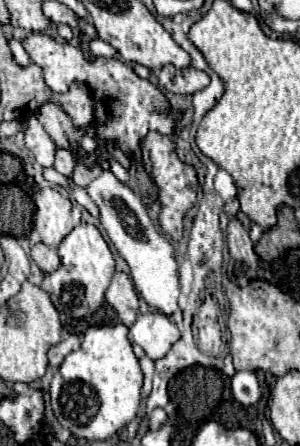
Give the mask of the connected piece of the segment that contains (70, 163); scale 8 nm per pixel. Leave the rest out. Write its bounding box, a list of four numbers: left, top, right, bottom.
[54,149,74,177]

